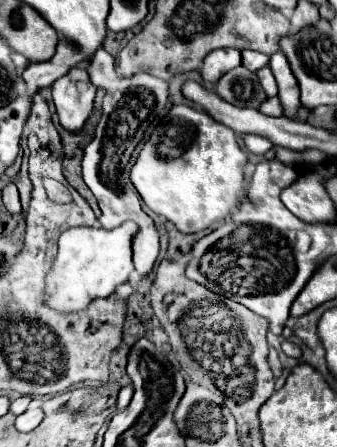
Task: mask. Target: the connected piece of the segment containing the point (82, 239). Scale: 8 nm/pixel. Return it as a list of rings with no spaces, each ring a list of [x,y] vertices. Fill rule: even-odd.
[[[125,222],[115,230],[103,228],[69,228],[59,238],[59,254],[53,260],[51,272],[45,276],[43,302],[59,312],[81,312],[95,298],[107,298],[115,288],[127,282],[133,272],[131,260],[131,238],[137,232],[137,224]]]

